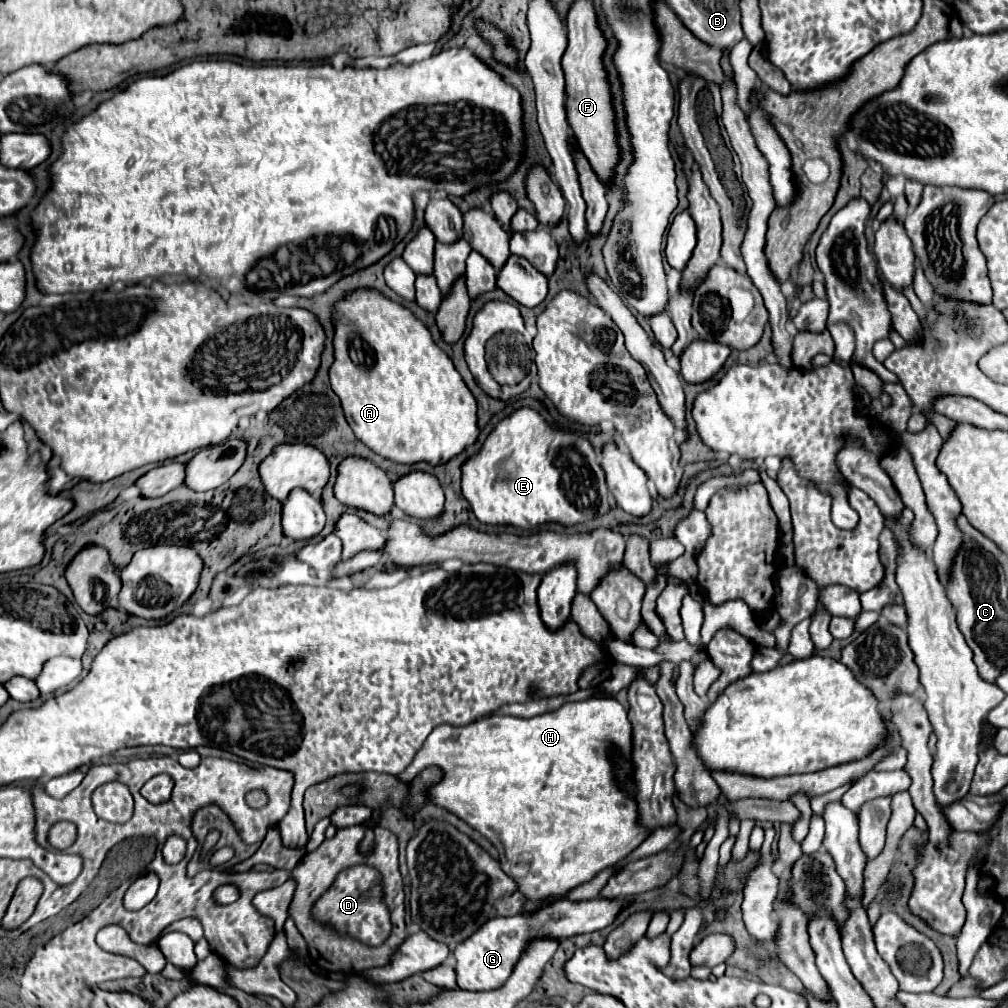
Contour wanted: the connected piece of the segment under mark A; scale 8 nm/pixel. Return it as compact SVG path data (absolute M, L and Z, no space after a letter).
M365 289L365 291L355 291L351 293L349 297L345 297L343 301L339 301L335 305L335 315L333 315L333 321L335 321L335 361L329 369L329 379L331 379L331 389L337 393L337 397L341 399L341 407L345 411L345 417L355 433L355 437L365 443L371 451L375 451L377 455L389 459L389 461L395 461L395 463L401 463L401 465L415 465L415 463L429 463L429 465L439 465L439 463L447 463L451 461L453 457L461 455L467 447L475 445L477 437L479 437L479 427L477 427L477 401L475 397L471 395L471 391L467 389L465 381L461 379L461 375L457 373L457 369L453 367L453 361L433 343L431 339L431 333L427 331L427 327L405 307L389 301L387 297L383 297L379 291L371 291L371 289Z

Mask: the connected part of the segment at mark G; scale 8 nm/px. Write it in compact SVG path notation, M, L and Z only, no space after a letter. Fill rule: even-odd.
M597 897L591 901L557 901L537 909L535 913L521 913L515 917L493 917L477 933L465 939L465 943L459 943L455 947L457 985L467 991L499 989L511 977L519 957L535 939L551 937L561 941L573 935L583 935L583 933L603 929L609 923L613 923L615 915L623 907L625 901L609 901Z

